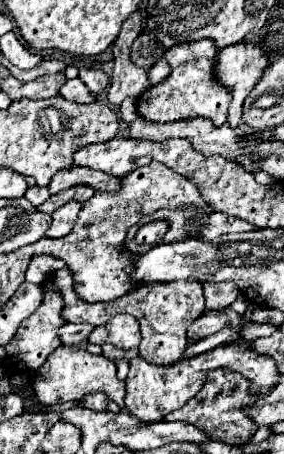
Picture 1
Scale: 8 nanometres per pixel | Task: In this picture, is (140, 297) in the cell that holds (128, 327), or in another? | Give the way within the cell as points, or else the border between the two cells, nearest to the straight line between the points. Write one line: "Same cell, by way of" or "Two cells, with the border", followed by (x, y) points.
Two cells, with the border (96, 327), (106, 323), (115, 314), (132, 314), (137, 319), (137, 322), (139, 322), (141, 333), (141, 343), (137, 350)

